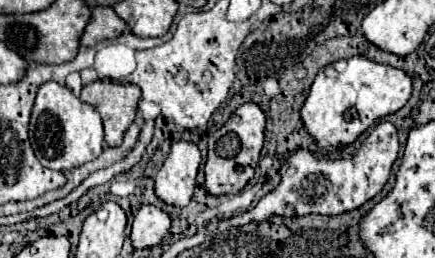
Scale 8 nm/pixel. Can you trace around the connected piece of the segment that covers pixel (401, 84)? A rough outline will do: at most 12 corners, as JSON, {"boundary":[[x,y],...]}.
{"boundary":[[365,56],[319,70],[301,108],[321,152],[403,108],[411,76]]}

